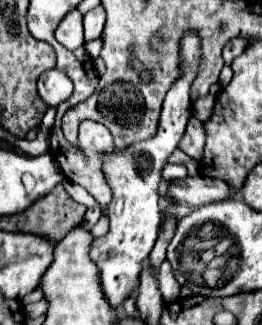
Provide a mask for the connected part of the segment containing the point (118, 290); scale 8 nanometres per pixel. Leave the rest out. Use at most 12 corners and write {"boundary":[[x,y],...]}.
{"boundary":[[189,29],[157,135],[105,155],[111,229],[89,257],[113,309],[157,241],[161,169],[191,117],[203,59]]}

